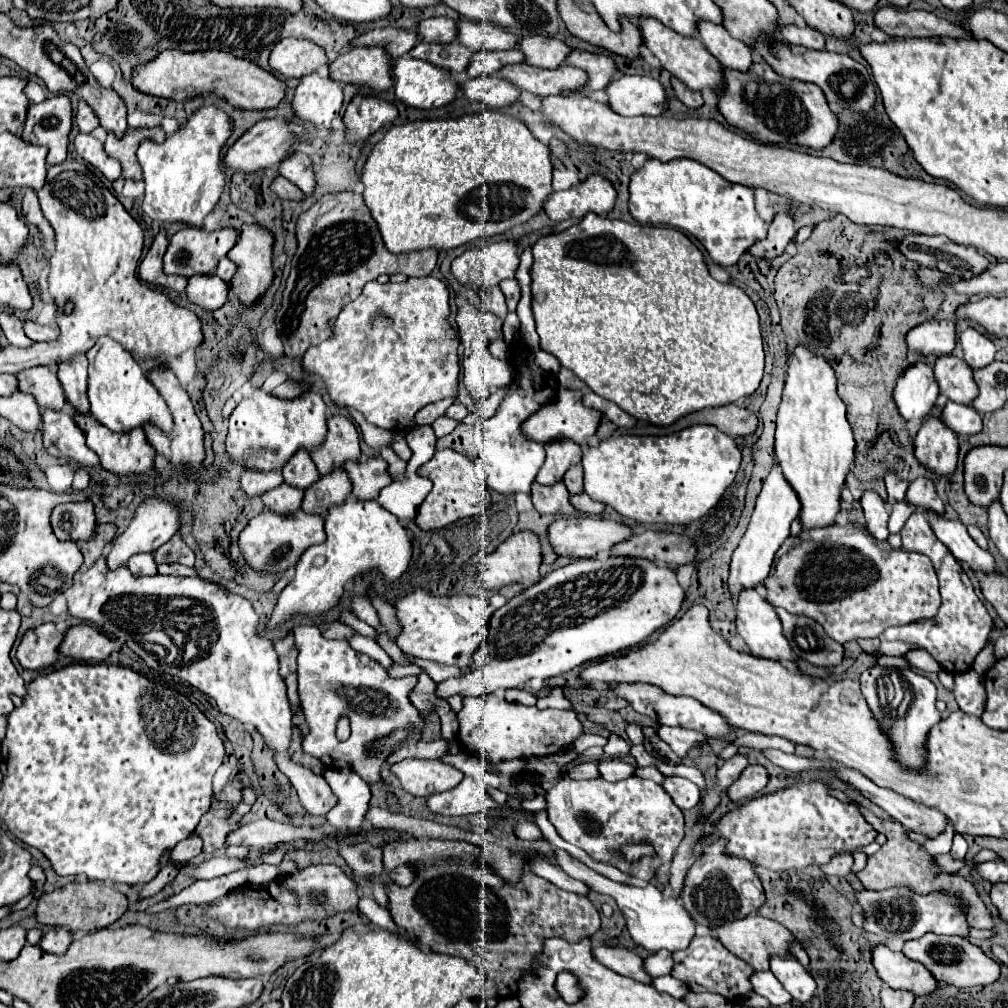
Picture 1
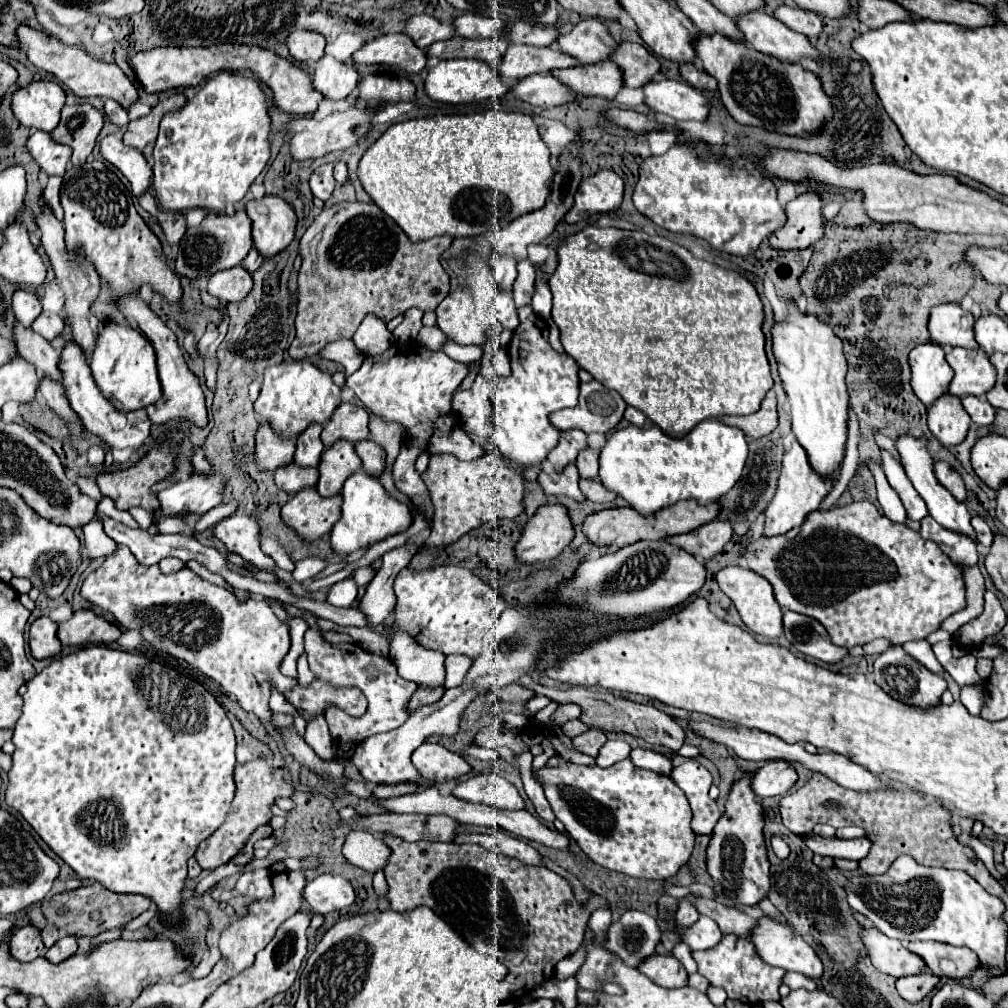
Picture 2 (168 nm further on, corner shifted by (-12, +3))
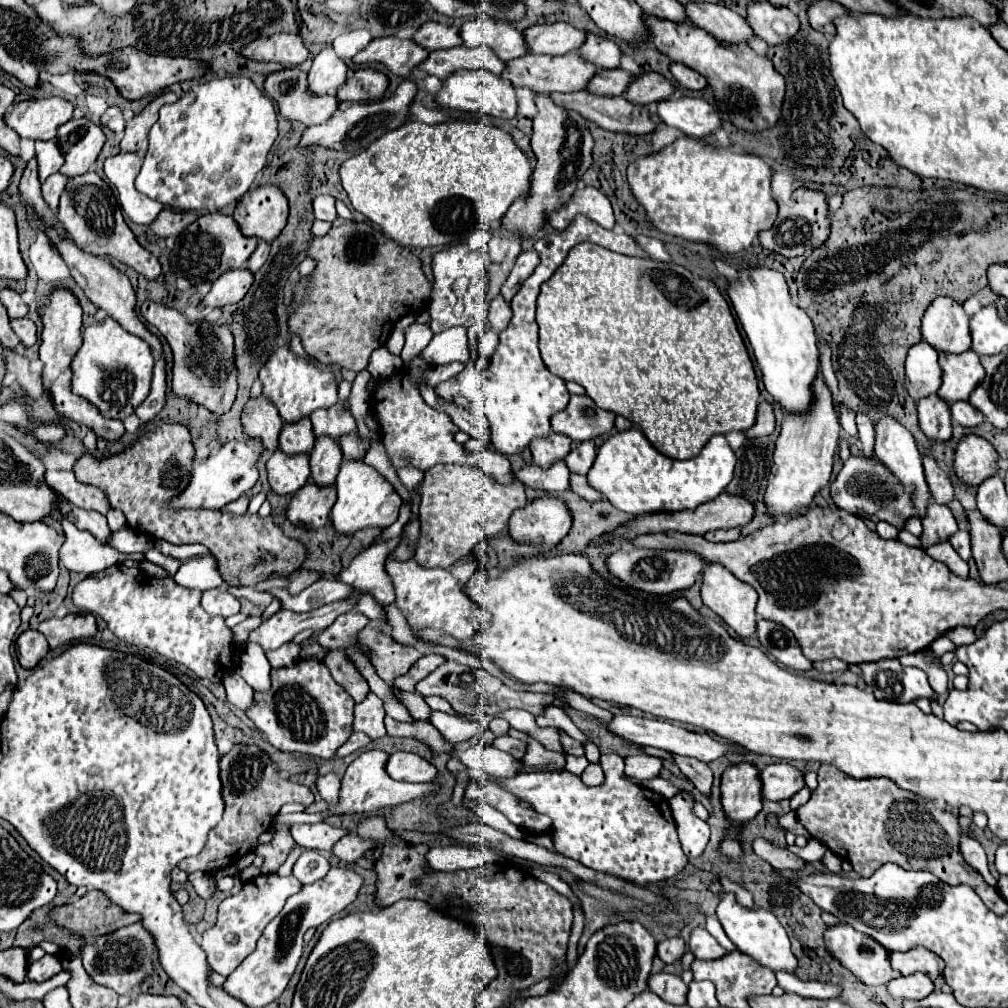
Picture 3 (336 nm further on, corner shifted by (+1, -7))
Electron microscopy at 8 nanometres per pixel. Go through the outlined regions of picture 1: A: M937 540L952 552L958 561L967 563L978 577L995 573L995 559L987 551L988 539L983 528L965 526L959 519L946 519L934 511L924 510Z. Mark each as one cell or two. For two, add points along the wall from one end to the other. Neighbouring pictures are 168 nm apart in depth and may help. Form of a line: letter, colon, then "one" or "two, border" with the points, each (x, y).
A: two, border (967, 526), (967, 533), (986, 550)

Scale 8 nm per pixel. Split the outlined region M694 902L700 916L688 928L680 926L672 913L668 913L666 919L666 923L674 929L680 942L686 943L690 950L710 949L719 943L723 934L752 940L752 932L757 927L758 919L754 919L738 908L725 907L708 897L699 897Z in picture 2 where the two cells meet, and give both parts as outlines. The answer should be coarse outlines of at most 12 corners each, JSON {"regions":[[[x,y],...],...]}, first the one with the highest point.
{"regions":[[[708,897],[694,902],[721,933],[752,940],[754,919]],[[668,913],[666,923],[690,950],[706,950],[723,933],[716,921],[700,915],[685,928]]]}

